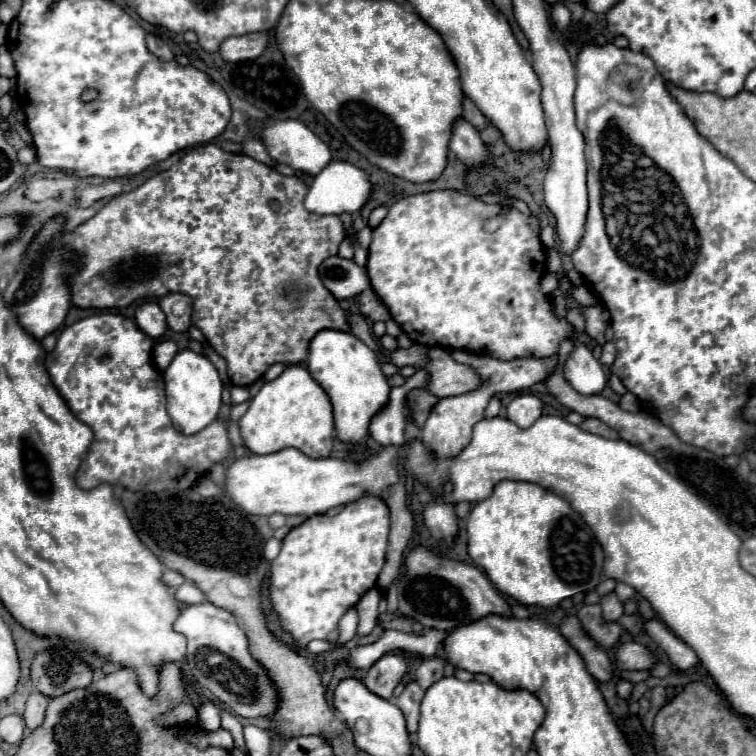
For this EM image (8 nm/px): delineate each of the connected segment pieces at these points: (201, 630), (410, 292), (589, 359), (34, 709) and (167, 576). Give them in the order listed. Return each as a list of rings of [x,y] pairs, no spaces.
[[[212,603],[186,605],[176,619],[174,629],[188,639],[186,661],[200,687],[210,691],[230,713],[238,717],[272,719],[280,705],[280,693],[276,691],[268,671],[264,671],[264,667],[260,667],[260,663],[252,657],[248,649],[248,635],[230,611]]]
[[[430,191],[396,201],[386,219],[372,231],[366,265],[372,289],[414,343],[516,359],[526,355],[554,355],[560,341],[570,337],[572,325],[554,315],[550,299],[540,291],[540,277],[546,271],[546,251],[540,245],[538,219],[528,219],[518,209],[510,209],[500,229],[486,233],[482,221],[498,213],[498,205],[482,203],[458,191]]]
[[[576,343],[574,349],[570,351],[570,355],[568,355],[566,363],[564,363],[564,377],[582,395],[598,395],[604,389],[606,381],[608,381],[608,377],[604,375],[604,367],[592,357],[592,351],[584,343]]]
[[[38,691],[30,693],[30,697],[26,701],[26,711],[24,711],[24,723],[30,731],[40,727],[40,723],[44,721],[46,705],[48,705],[48,699],[42,693],[38,693]]]
[[[166,569],[164,571],[164,583],[168,585],[168,587],[172,587],[172,589],[176,589],[176,587],[180,587],[186,579],[184,579],[184,575],[180,575],[178,571],[172,571],[172,569]]]

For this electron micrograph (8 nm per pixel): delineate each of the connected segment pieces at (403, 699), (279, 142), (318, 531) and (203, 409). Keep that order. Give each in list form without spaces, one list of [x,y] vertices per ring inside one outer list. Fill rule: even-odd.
[[[416,681],[408,683],[406,689],[402,691],[400,697],[392,699],[394,705],[404,713],[406,717],[406,727],[410,733],[418,731],[418,723],[420,723],[420,701],[424,697],[424,691],[418,687]]]
[[[270,119],[262,127],[262,143],[266,145],[268,153],[278,163],[284,163],[284,165],[292,167],[294,171],[302,171],[302,173],[306,173],[310,177],[316,177],[332,161],[328,145],[320,137],[316,137],[302,121],[294,121],[294,119],[286,119],[286,121]]]
[[[374,495],[348,503],[334,517],[314,515],[290,529],[280,555],[272,561],[270,599],[282,627],[292,633],[298,647],[314,639],[338,641],[338,621],[344,611],[354,607],[368,589],[376,587],[378,573],[386,563],[388,535],[390,509]]]
[[[190,349],[180,351],[164,371],[164,383],[168,415],[180,433],[194,435],[218,419],[218,411],[222,407],[222,381],[208,357],[198,355]]]

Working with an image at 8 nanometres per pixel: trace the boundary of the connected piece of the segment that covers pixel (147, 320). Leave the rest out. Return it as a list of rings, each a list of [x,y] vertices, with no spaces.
[[[144,301],[138,305],[136,325],[152,339],[162,339],[168,331],[168,323],[164,323],[164,311],[160,311],[160,305],[154,301]]]

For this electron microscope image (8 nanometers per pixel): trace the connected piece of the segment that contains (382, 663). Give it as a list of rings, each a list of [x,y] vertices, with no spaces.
[[[388,653],[368,669],[364,685],[374,695],[378,695],[382,699],[392,699],[394,687],[402,681],[404,673],[406,673],[406,663],[404,663],[402,655]]]

